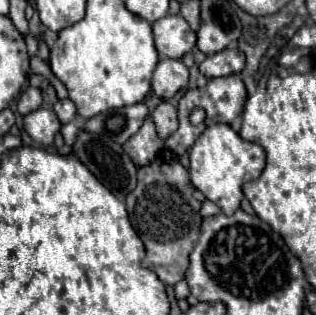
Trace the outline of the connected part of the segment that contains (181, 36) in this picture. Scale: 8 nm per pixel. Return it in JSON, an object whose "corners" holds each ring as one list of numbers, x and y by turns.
{"corners":[[164,16,152,24,154,40,160,56,182,58,196,46,196,34,190,30,182,16]]}

